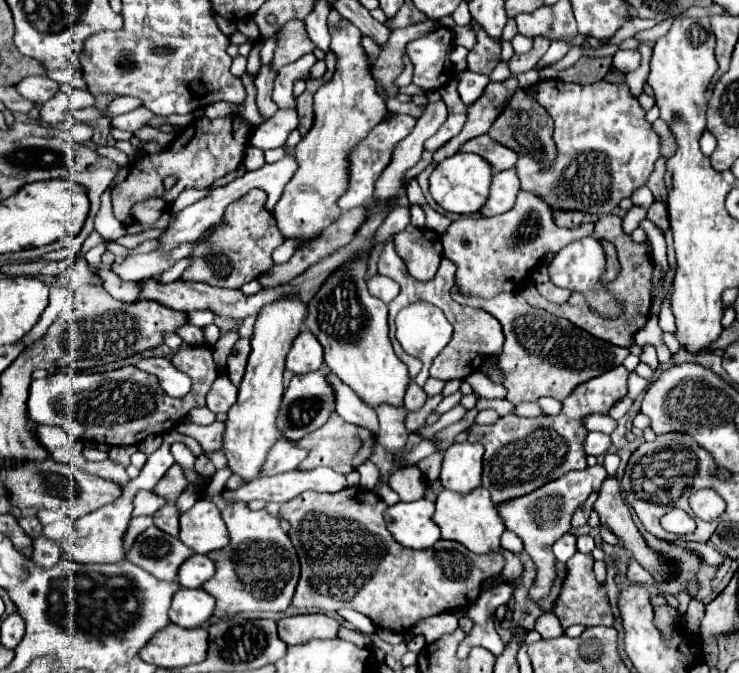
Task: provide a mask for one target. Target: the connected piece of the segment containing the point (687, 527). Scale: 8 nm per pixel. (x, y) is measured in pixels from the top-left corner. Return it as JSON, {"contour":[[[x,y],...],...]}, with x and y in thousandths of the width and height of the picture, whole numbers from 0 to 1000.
{"contour":[[[917,753],[907,756],[907,759],[893,771],[893,777],[896,777],[896,783],[899,783],[901,789],[915,792],[915,795],[934,795],[934,792],[939,792],[939,786],[942,786],[942,774],[939,774],[928,759],[923,759],[923,756],[917,756]]]}

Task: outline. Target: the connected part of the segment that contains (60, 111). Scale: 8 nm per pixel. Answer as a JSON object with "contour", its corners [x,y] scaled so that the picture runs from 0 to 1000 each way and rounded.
{"contour":[[[78,135],[68,150],[62,150],[54,162],[54,180],[62,186],[81,186],[92,168],[92,144],[89,138]]]}

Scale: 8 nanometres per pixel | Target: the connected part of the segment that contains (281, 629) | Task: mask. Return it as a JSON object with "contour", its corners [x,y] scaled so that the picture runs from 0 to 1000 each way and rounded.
{"contour":[[[411,911],[382,917],[376,923],[376,947],[387,958],[403,958],[417,949],[449,949],[457,941],[457,923],[436,911]]]}

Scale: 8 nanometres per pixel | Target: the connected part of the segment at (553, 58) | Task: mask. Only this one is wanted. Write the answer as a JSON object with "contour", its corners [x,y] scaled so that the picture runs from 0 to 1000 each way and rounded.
{"contour":[[[747,61],[747,64],[744,64],[742,79],[736,79],[736,85],[731,88],[728,103],[736,103],[736,100],[742,100],[742,97],[747,97],[747,94],[758,91],[758,88],[760,88],[760,85],[763,85],[769,76],[771,76],[771,67],[758,64],[758,61]]]}

